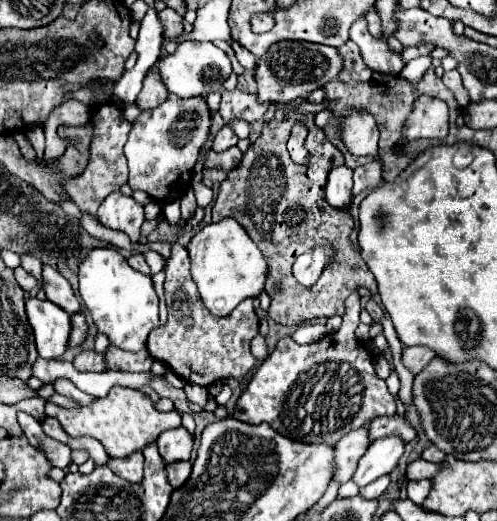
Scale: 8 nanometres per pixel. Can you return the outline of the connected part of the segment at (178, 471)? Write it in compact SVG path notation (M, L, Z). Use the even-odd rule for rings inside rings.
M177 462L177 464L167 464L167 478L173 488L179 488L185 484L185 480L191 474L191 462Z

